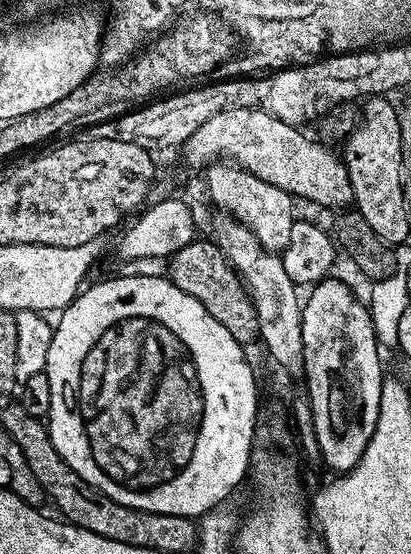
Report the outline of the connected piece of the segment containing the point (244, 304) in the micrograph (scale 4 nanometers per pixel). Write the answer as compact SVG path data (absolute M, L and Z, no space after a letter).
M195 239L176 251L168 261L168 280L180 287L180 291L199 301L204 311L208 311L208 315L212 315L216 323L221 323L231 333L232 339L236 339L242 346L249 346L249 341L258 337L256 311L246 293L246 286L213 240Z

